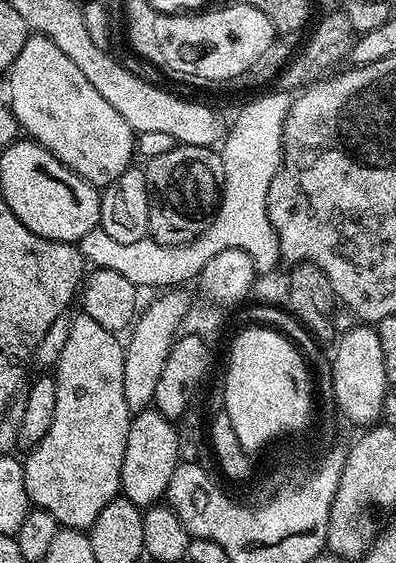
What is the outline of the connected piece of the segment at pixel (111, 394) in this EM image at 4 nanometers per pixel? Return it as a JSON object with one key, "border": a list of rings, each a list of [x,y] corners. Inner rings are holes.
{"border":[[[79,312],[77,316],[70,317],[68,341],[52,373],[56,383],[56,415],[52,415],[52,427],[48,427],[44,439],[27,452],[30,454],[24,457],[22,470],[31,506],[51,513],[59,526],[86,531],[96,523],[96,515],[108,507],[112,498],[119,496],[132,411],[124,399],[126,351],[123,342],[118,342],[119,338],[112,331],[100,327],[87,313]]]}

